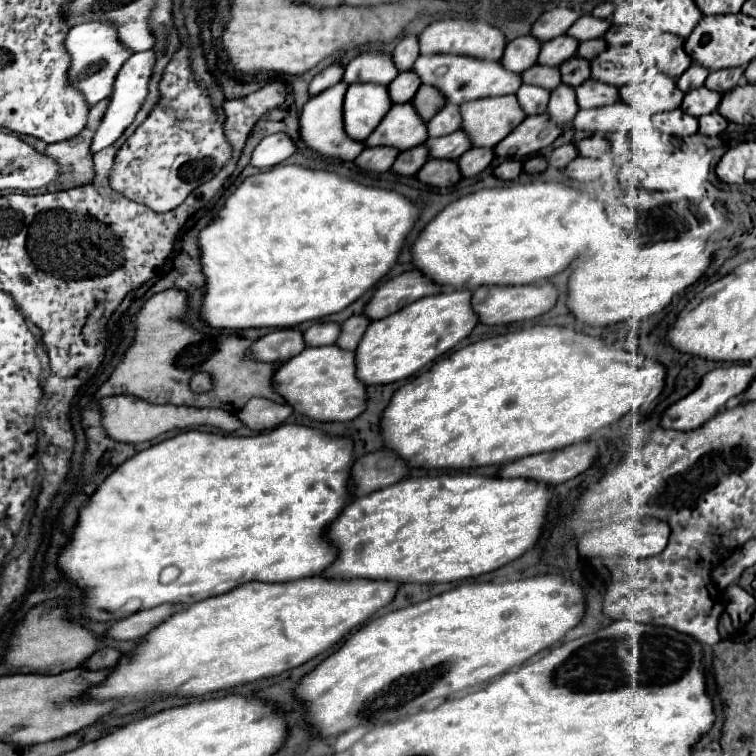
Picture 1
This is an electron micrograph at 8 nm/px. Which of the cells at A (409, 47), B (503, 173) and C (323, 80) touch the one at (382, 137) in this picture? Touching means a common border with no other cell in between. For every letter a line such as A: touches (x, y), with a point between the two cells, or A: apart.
A: apart
B: apart
C: apart

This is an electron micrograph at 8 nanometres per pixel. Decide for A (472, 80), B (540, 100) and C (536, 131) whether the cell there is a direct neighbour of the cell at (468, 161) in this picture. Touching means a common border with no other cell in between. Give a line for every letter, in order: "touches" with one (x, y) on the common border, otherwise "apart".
A: apart
B: apart
C: touches (494, 153)

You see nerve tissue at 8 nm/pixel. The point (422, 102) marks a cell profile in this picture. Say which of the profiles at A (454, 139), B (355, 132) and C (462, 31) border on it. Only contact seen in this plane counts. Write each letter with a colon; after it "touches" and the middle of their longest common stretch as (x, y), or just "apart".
A: apart
B: apart
C: apart

